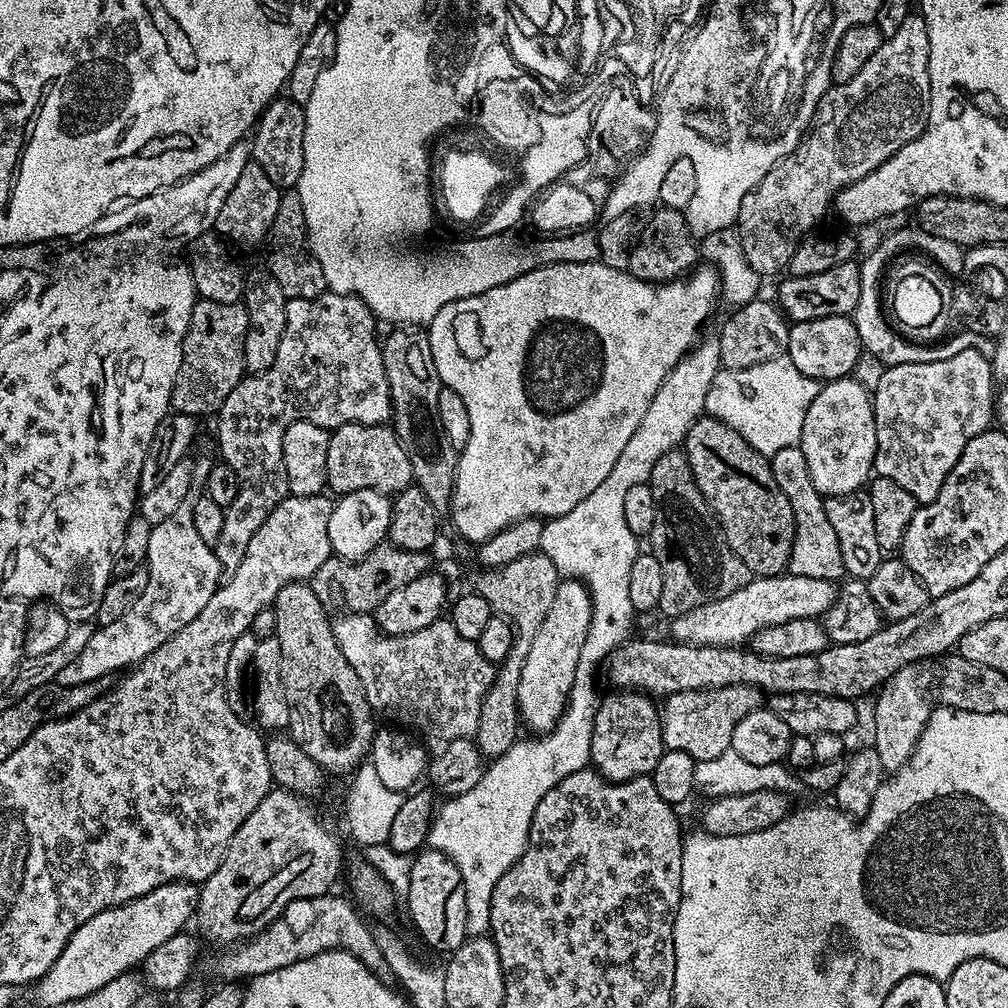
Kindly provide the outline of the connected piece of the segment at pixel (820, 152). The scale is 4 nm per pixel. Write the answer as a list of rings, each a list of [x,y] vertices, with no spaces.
[[[909,14],[902,27],[887,37],[874,50],[874,54],[850,78],[850,82],[832,84],[826,94],[816,103],[810,123],[800,145],[786,158],[782,158],[742,198],[735,227],[740,228],[740,249],[746,254],[746,262],[761,277],[768,278],[776,271],[787,269],[794,250],[801,240],[813,231],[812,228],[833,207],[836,194],[848,184],[866,178],[882,162],[886,162],[902,146],[916,140],[928,127],[928,103],[930,102],[930,38],[926,34],[926,22],[919,14]]]

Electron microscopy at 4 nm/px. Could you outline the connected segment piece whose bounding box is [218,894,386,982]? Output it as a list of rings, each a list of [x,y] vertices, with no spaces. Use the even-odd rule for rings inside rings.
[[[325,894],[309,900],[295,900],[286,906],[283,914],[269,924],[263,932],[247,942],[223,949],[218,966],[223,979],[228,982],[244,982],[262,974],[270,974],[274,970],[282,970],[282,966],[290,966],[294,962],[302,962],[320,952],[349,952],[367,966],[371,972],[379,973],[385,967],[384,949],[381,941],[372,937],[370,929],[364,925],[365,917],[358,911],[351,899],[343,900],[340,896]]]

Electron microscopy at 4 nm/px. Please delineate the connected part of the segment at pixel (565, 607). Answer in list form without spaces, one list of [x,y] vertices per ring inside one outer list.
[[[565,579],[558,586],[554,606],[550,606],[530,646],[530,654],[526,654],[522,674],[518,678],[516,706],[519,717],[527,727],[529,724],[536,734],[551,732],[564,713],[564,705],[572,691],[578,658],[586,642],[591,621],[592,600],[588,597],[587,588],[578,580]]]

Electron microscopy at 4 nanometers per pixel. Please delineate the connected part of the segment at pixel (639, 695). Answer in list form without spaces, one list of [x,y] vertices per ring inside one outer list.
[[[612,690],[600,701],[600,709],[594,724],[591,763],[599,768],[605,777],[617,780],[632,780],[636,776],[647,776],[658,766],[664,747],[662,712],[653,697],[639,690]]]

